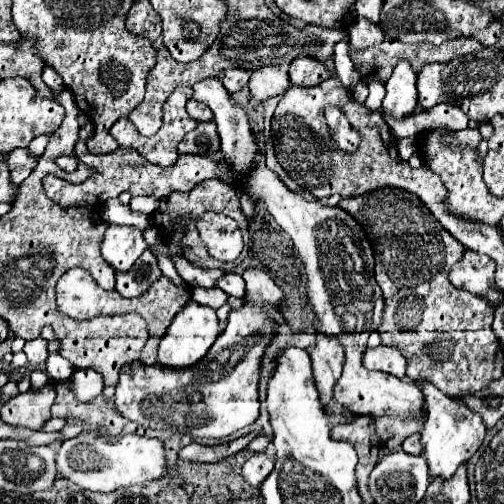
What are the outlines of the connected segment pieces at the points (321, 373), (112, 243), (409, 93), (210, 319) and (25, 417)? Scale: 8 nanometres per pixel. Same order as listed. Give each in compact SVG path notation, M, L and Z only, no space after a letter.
M321 337L317 347L311 351L313 377L323 407L327 407L329 401L333 399L333 385L341 377L343 355L345 355L343 345L335 337Z
M109 225L101 241L101 257L117 271L129 271L129 267L139 259L139 255L149 245L137 227L129 225Z
M401 61L391 79L385 83L385 99L383 99L383 115L403 119L411 115L417 107L417 89L415 89L417 75L413 73L409 61Z
M191 299L189 305L185 305L177 313L173 323L167 327L165 337L161 339L158 347L157 363L171 368L187 368L195 365L209 351L209 347L215 343L215 339L219 335L217 325L219 325L219 321L217 321L215 309L199 305Z
M47 383L43 389L27 391L15 395L1 407L1 421L13 427L27 427L27 429L41 429L43 423L51 417L49 409L55 401L55 385Z

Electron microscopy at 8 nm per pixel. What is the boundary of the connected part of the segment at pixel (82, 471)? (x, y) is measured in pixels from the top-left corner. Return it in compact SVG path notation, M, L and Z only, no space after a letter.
M85 431L73 439L63 441L57 451L59 477L99 493L109 493L119 487L145 483L149 479L159 479L163 475L163 467L165 467L163 443L159 439L147 439L141 435L123 435L115 441L109 441L97 431Z

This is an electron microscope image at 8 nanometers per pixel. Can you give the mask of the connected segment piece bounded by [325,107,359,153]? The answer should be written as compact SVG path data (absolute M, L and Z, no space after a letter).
M327 107L325 117L327 117L327 125L329 125L331 137L337 143L337 147L347 149L349 153L355 151L359 145L359 133L349 125L345 115L337 107Z

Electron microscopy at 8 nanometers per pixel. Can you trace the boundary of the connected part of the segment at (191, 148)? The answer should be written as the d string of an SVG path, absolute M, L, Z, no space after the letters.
M213 121L199 123L179 143L179 153L211 155L211 153L217 153L217 151L219 151L219 135L217 135L217 125Z

